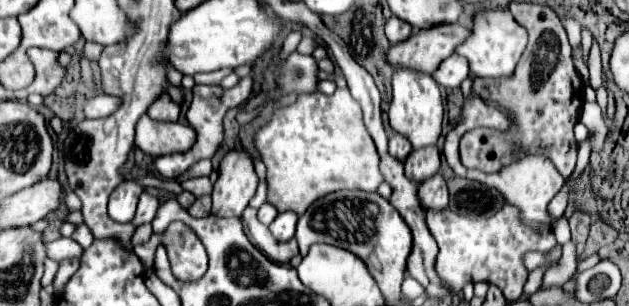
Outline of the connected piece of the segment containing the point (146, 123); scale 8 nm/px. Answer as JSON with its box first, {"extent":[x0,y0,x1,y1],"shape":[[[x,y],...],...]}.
{"extent":[135,114,195,158],"shape":[[[143,114],[135,128],[135,146],[157,158],[173,152],[187,152],[195,144],[195,130],[185,124],[157,122]]]}

